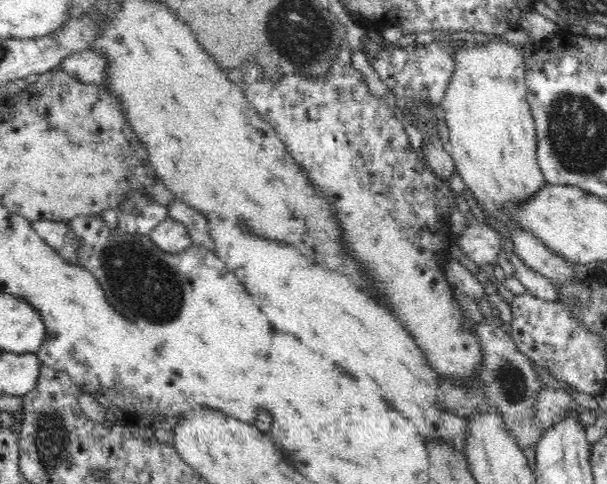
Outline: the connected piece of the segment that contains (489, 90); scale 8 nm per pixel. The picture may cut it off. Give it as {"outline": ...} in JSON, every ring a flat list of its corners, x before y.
{"outline":[[500,36,491,42,469,43,457,47,452,52,454,58,454,75,451,77,448,91,442,96,441,108,445,110,445,122,449,129,449,140,453,150,451,157,456,170,464,183,473,192,474,198,481,207,504,223,514,243,514,252,519,258,534,271,539,272,555,285,566,285,571,279,577,279,571,262,562,256,557,256,542,240,534,234,523,230,512,222,510,216,504,216,506,206,511,202,522,203,529,200,540,188,548,182,542,175,537,162,537,131,530,104,527,100,527,85,525,84,526,59,517,44,508,42]]}

